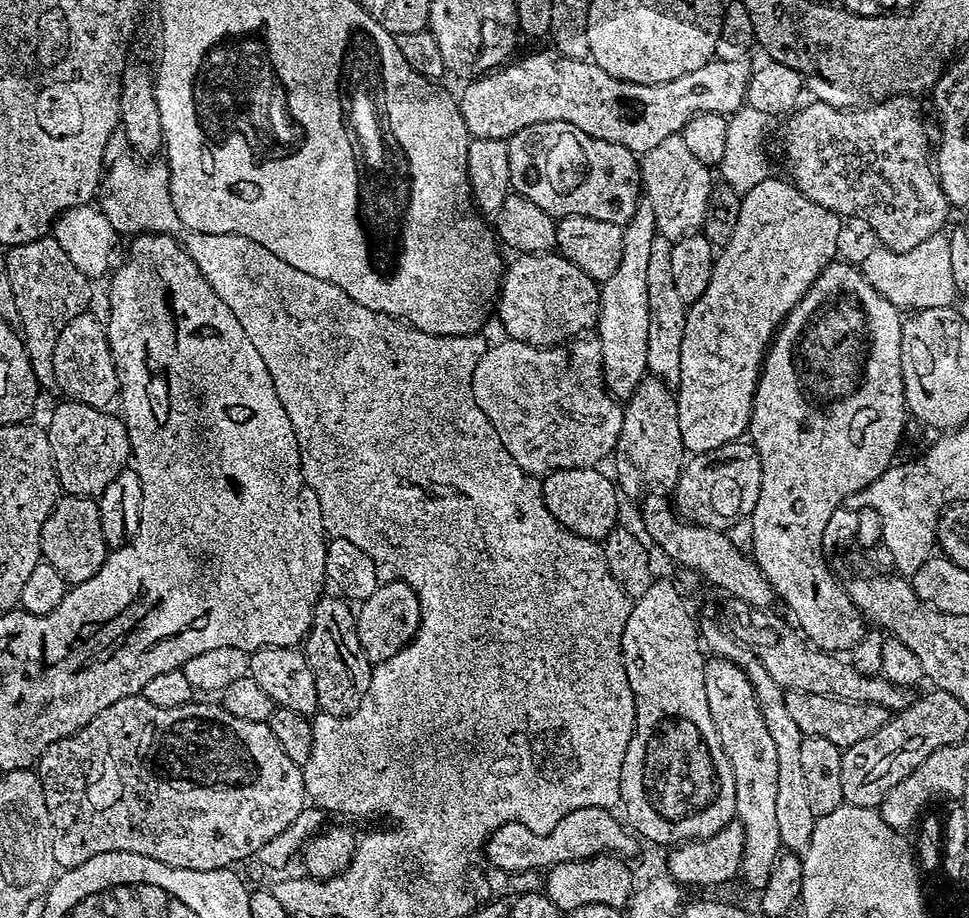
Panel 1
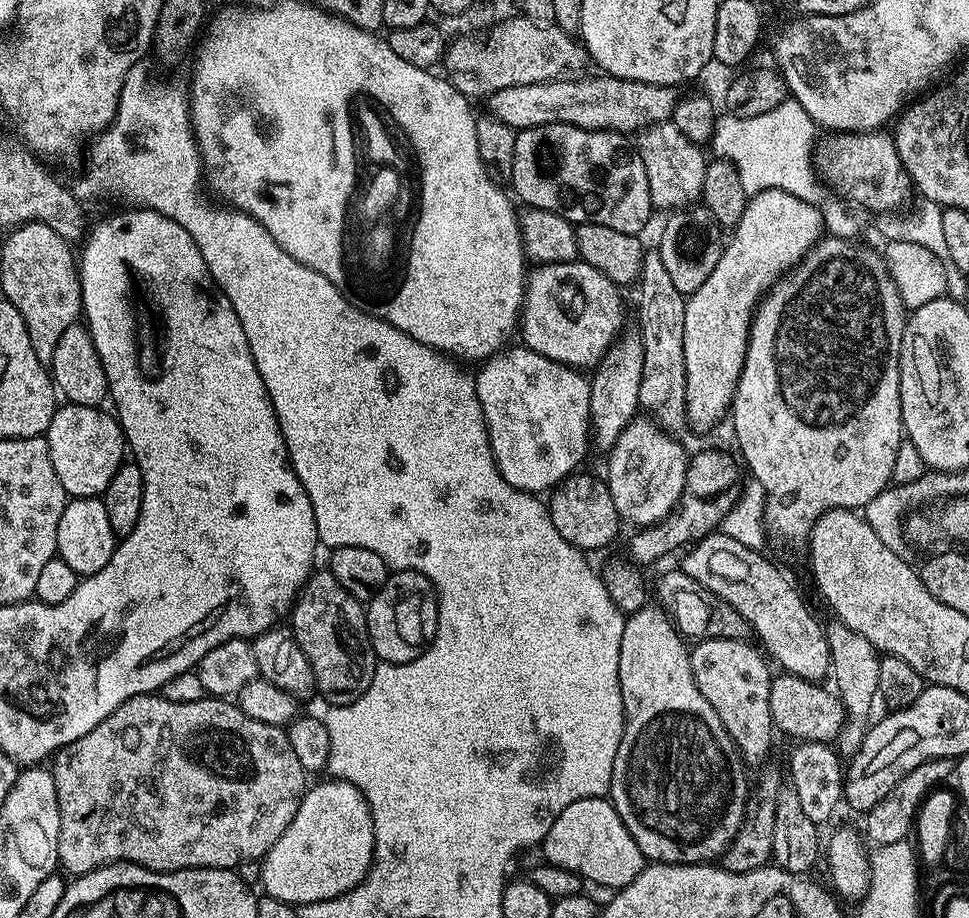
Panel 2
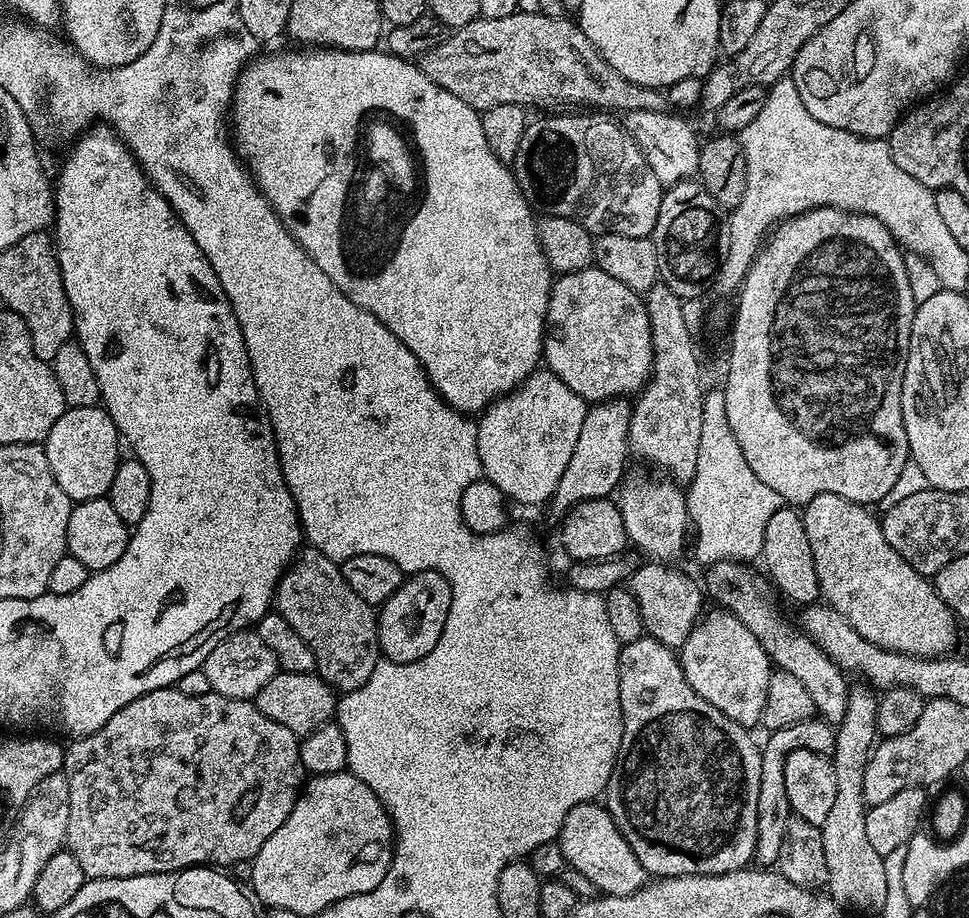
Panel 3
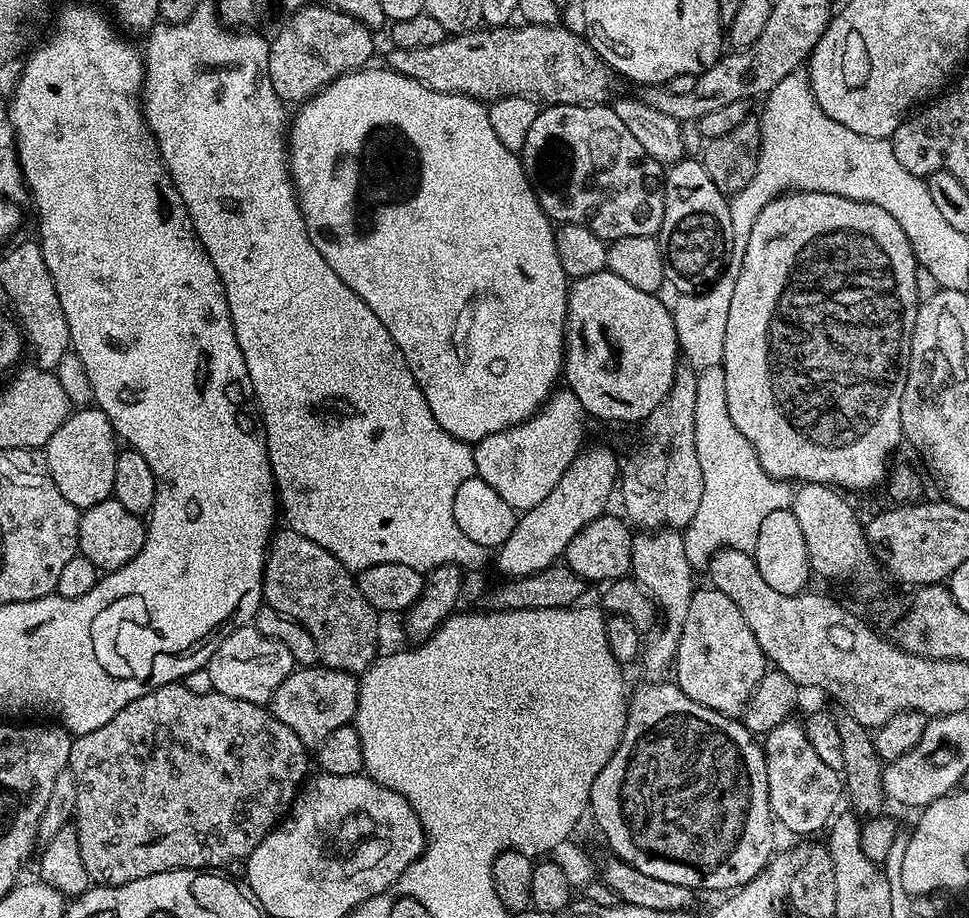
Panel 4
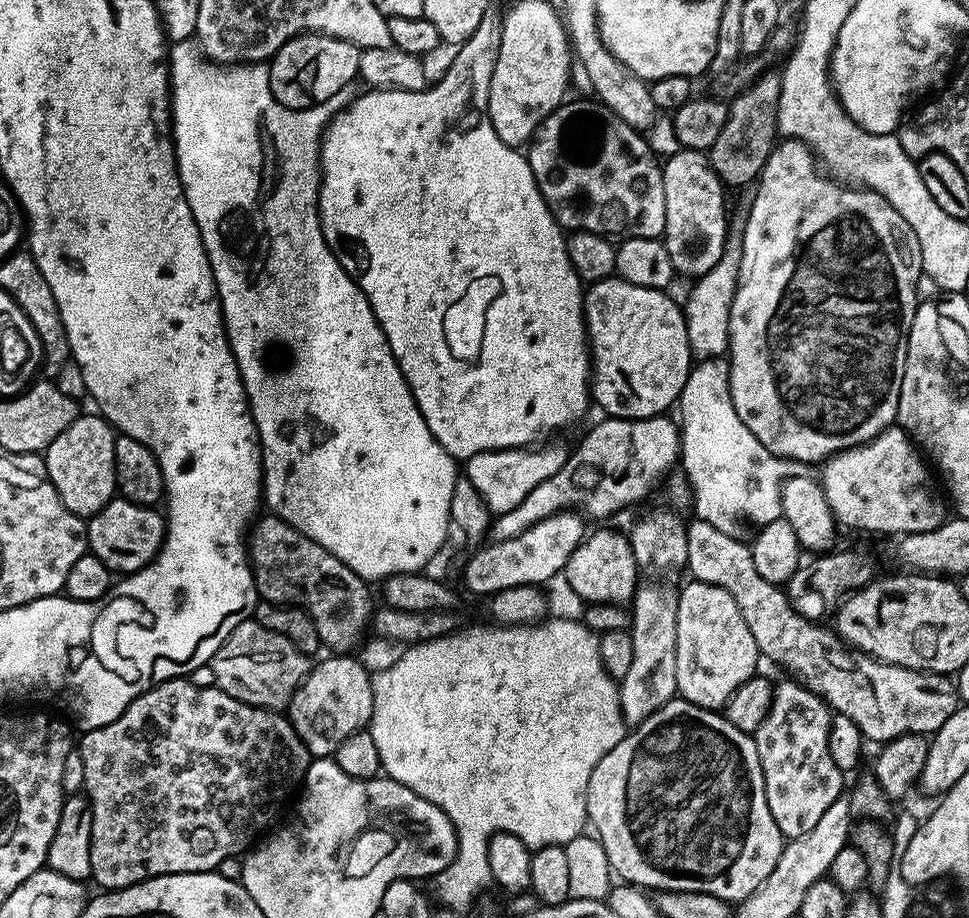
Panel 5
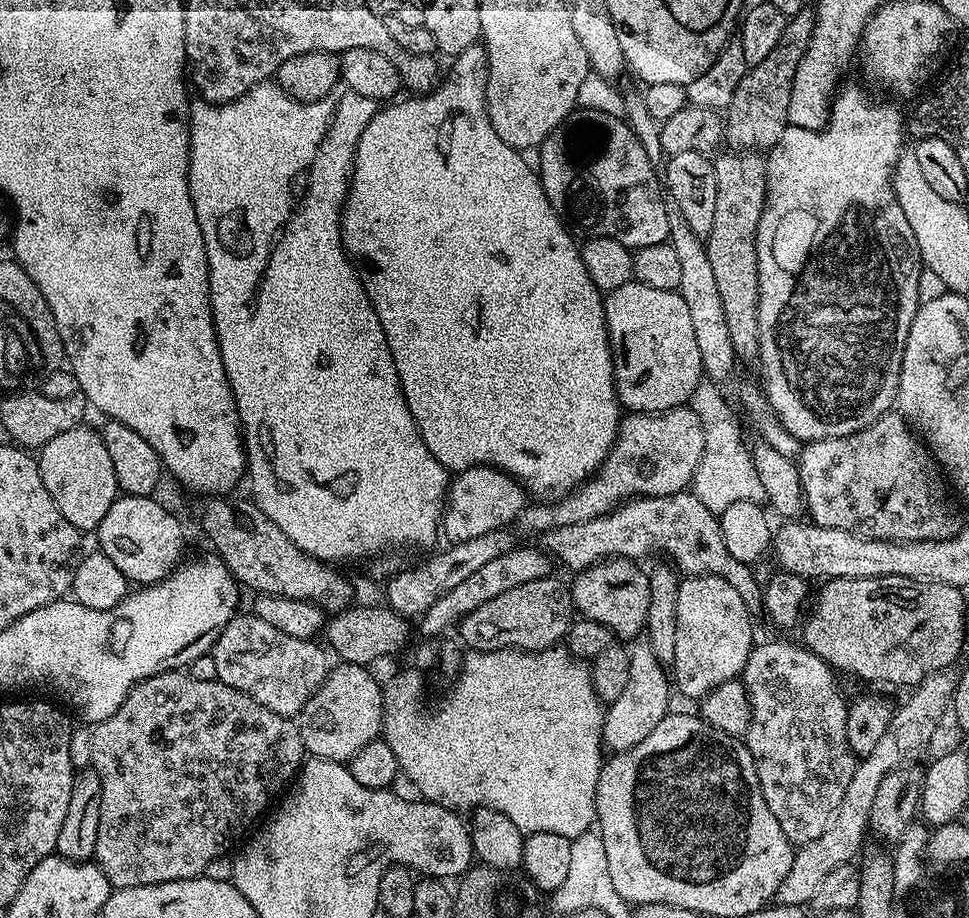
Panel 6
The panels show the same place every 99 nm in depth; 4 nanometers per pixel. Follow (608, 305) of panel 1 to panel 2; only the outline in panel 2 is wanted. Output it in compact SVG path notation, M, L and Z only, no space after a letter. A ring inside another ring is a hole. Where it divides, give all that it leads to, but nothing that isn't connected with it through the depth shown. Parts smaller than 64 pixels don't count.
M624 334L612 345L612 349L604 355L595 370L591 373L590 383L590 414L592 415L592 427L590 440L608 454L611 452L616 439L622 430L626 430L629 422L637 419L640 407L640 387L642 386L642 362L644 351L639 335Z

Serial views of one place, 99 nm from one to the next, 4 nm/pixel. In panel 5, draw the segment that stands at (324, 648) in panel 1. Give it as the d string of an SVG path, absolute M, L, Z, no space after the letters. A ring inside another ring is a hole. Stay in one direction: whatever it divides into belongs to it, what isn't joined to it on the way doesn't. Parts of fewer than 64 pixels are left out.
M264 514L253 523L247 537L248 560L252 563L252 577L256 583L256 591L261 601L270 604L291 604L299 606L310 614L314 622L314 630L318 630L321 645L332 654L352 654L364 640L364 631L369 631L374 615L374 603L368 593L369 585L350 566L338 562L330 550L318 546L306 534L294 530L282 518Z

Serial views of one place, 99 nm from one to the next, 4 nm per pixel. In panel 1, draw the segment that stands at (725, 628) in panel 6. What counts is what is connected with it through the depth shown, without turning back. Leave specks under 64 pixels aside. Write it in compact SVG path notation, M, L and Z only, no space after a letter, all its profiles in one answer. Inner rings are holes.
M713 655L704 665L706 674L706 702L710 702L710 714L716 731L716 744L724 751L728 759L728 768L732 771L731 803L736 805L735 819L744 832L744 849L741 854L739 879L744 879L750 887L761 890L770 878L770 866L773 865L774 854L782 847L778 834L778 817L776 801L778 795L778 753L774 751L774 741L770 738L770 730L766 730L766 722L762 722L762 710L756 701L754 686L750 678L737 664L724 656Z

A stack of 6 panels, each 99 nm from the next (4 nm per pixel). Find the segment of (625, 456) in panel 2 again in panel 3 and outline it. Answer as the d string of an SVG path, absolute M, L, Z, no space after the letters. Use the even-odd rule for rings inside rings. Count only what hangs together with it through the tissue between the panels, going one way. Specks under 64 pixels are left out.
M629 471L618 489L622 522L631 547L639 550L652 562L675 561L672 559L684 548L684 535L690 532L685 489L671 479L663 479L647 476L644 472Z

